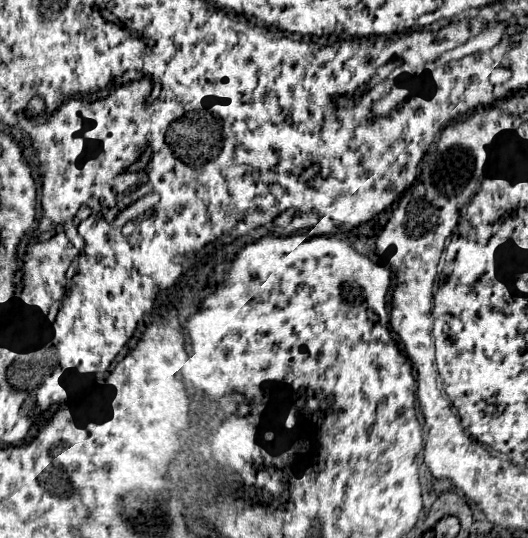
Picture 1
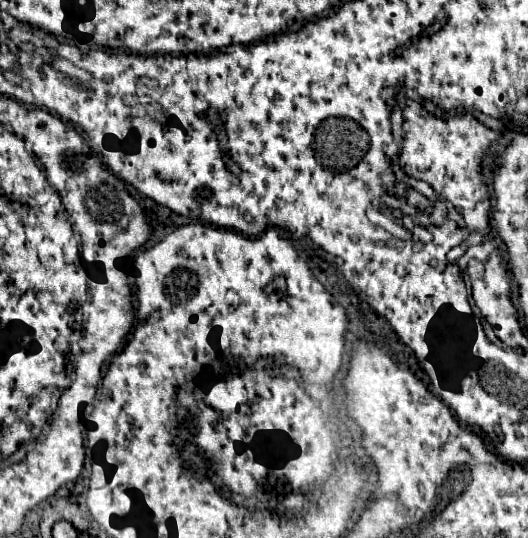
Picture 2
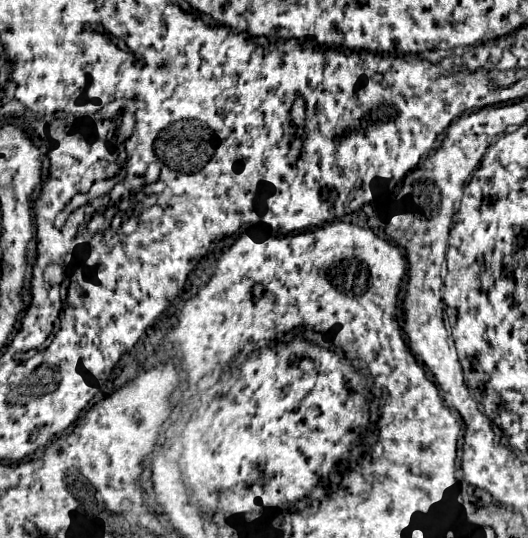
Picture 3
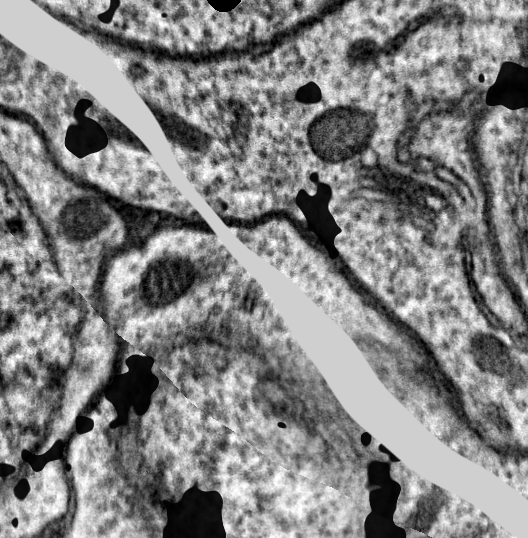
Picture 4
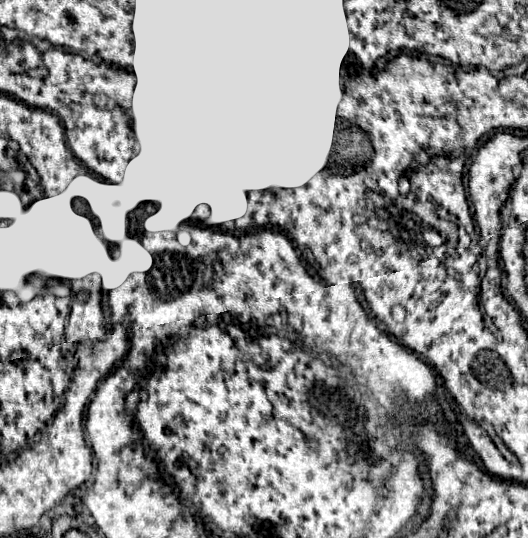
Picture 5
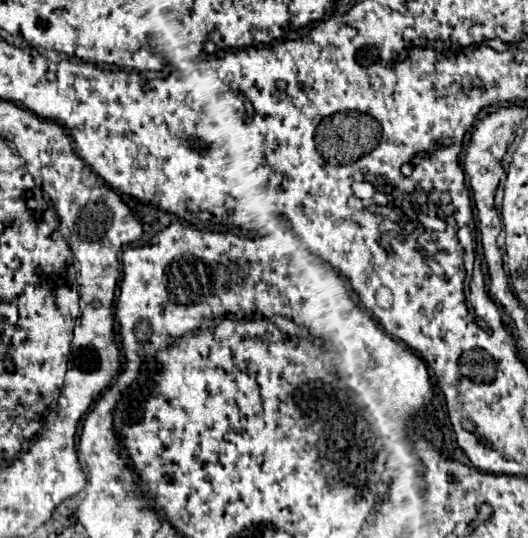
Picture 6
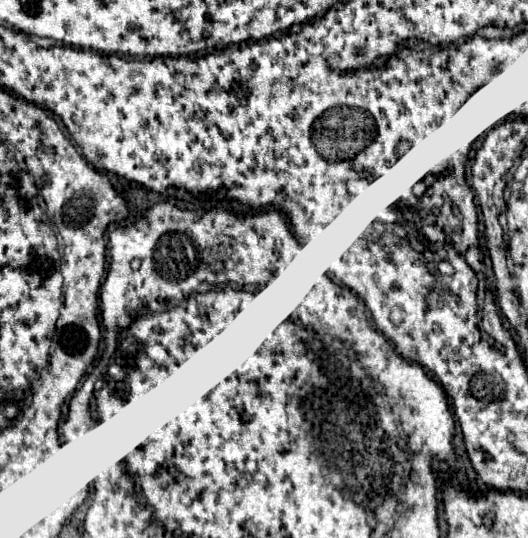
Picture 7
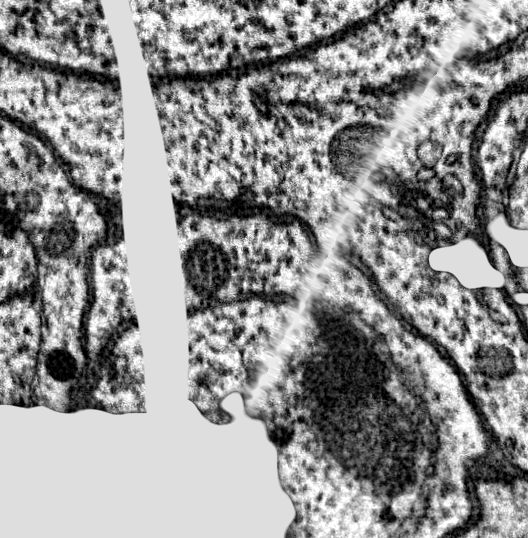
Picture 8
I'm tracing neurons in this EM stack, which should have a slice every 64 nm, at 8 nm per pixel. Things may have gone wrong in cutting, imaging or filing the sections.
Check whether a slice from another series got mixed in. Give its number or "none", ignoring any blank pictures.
none

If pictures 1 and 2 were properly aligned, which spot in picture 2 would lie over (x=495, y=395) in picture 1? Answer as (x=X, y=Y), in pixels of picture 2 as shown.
(x=17, y=386)

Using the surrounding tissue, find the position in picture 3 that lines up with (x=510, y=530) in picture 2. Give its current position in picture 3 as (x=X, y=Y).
(x=18, y=522)

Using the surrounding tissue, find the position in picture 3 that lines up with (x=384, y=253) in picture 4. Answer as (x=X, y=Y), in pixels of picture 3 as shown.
(x=142, y=279)

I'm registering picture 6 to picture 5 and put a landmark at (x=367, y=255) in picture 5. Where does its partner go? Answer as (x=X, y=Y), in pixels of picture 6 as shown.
(x=367, y=236)

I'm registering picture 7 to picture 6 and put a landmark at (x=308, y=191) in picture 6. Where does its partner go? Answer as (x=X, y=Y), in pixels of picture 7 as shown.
(x=303, y=186)

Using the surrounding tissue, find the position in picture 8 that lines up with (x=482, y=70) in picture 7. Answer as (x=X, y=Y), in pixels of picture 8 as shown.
(x=521, y=73)

